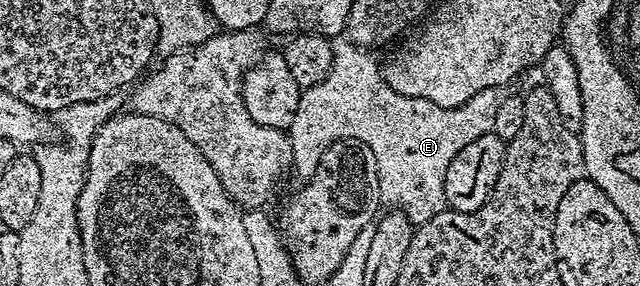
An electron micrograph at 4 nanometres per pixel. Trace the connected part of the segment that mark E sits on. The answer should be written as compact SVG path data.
M338 38L333 41L332 70L328 78L303 91L296 118L292 120L292 126L288 130L294 159L292 172L302 182L308 182L312 174L316 174L316 166L320 166L324 150L339 142L363 144L368 146L368 150L372 150L372 158L376 158L381 203L391 204L394 207L391 209L406 216L411 225L424 224L436 218L436 214L447 211L444 178L448 174L448 166L452 166L452 158L456 158L456 154L460 154L460 150L464 150L470 142L476 142L484 134L493 132L496 113L500 110L500 102L504 96L499 89L489 88L458 108L437 108L426 100L412 100L396 94L384 79L380 64L378 68L377 62L370 55L369 51L351 44L349 39Z

